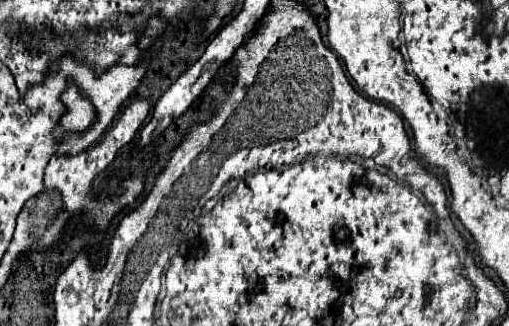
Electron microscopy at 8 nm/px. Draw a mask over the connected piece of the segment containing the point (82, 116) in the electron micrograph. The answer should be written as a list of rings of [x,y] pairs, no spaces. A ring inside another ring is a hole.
[[[69,89],[63,95],[63,103],[67,105],[67,113],[61,119],[61,131],[83,131],[91,125],[93,107],[83,95],[79,95],[75,89]]]

